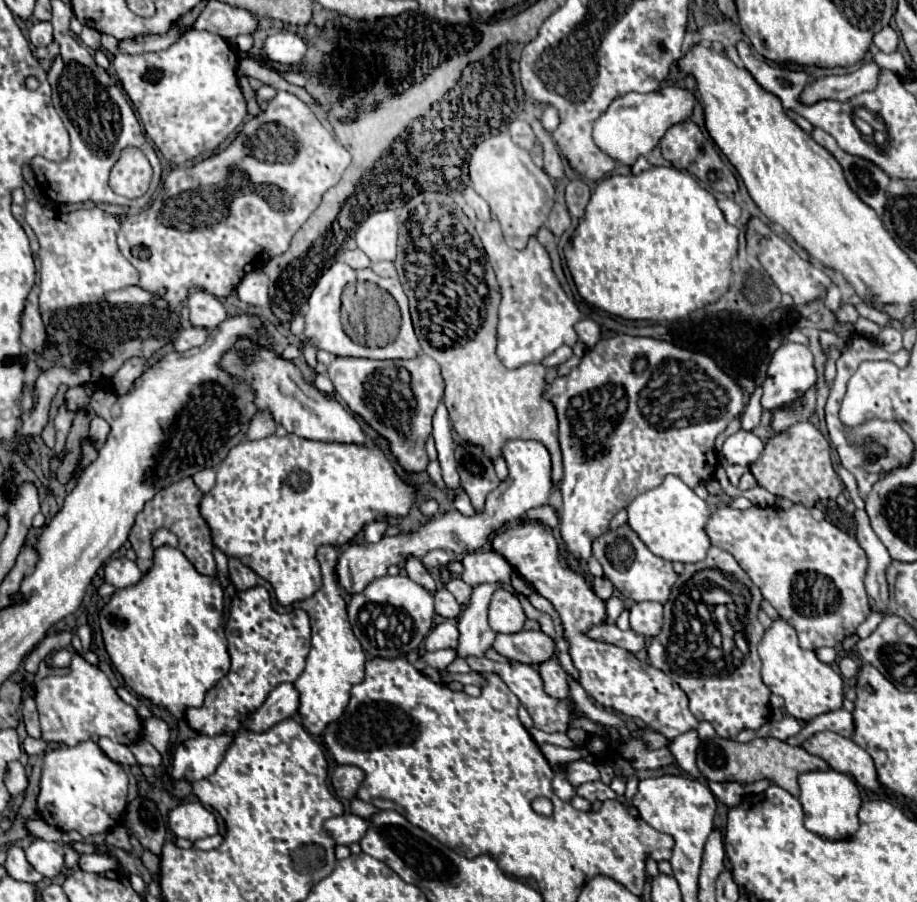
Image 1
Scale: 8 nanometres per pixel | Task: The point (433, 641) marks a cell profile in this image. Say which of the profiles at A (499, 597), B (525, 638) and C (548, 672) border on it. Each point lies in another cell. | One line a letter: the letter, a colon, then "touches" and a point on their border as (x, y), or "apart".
A: apart
B: apart
C: apart

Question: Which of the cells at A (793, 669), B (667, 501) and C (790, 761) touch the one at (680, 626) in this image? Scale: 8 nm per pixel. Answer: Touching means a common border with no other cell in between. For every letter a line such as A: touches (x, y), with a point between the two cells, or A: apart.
A: touches (761, 664)
B: touches (701, 559)
C: touches (725, 738)

